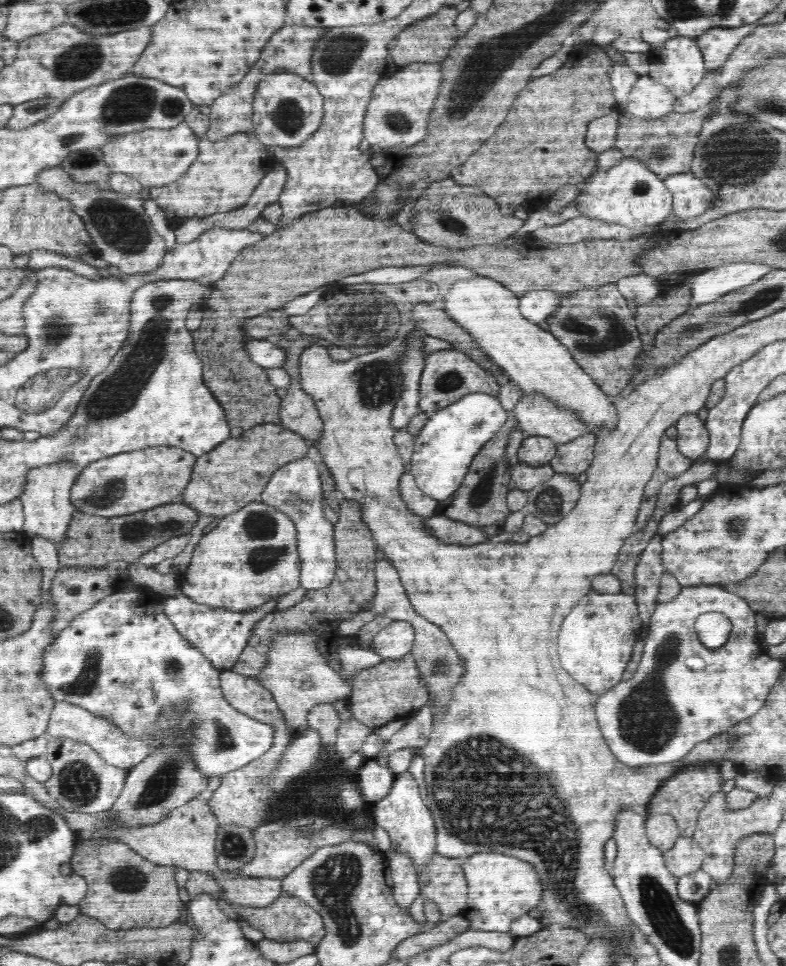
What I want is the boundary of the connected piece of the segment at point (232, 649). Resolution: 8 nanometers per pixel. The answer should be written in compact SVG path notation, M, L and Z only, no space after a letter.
M184 594L171 597L161 596L159 600L164 600L161 604L162 611L168 616L168 620L174 624L182 638L197 648L216 670L230 671L248 644L252 627L259 620L262 620L262 617L276 610L278 598L272 599L257 608L242 612L234 612L227 608L214 608L206 604L196 604Z

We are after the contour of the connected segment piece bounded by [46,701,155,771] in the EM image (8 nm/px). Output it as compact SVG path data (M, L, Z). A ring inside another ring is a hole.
M56 701L49 718L46 735L52 739L74 740L88 745L95 751L106 764L110 764L122 771L130 771L134 766L140 765L155 750L155 744L151 740L135 740L128 737L114 721L108 721L104 717L70 702Z

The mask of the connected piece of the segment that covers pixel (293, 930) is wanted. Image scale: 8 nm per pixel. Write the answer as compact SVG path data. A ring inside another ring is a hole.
M288 894L280 895L270 906L266 907L244 907L241 911L241 917L258 930L262 931L264 939L278 942L292 942L296 940L307 940L314 947L324 938L326 929L323 918L310 905L307 905L302 899Z

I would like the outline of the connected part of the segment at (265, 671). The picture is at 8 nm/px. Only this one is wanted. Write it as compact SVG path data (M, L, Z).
M286 633L286 636L276 635L272 644L274 650L267 652L267 661L256 678L273 694L273 699L292 735L309 728L308 713L313 706L334 700L348 701L352 692L352 685L340 673L336 673L336 669L330 667L330 663L324 659L314 642L314 636L306 636L306 633L296 633L296 636L294 633Z

